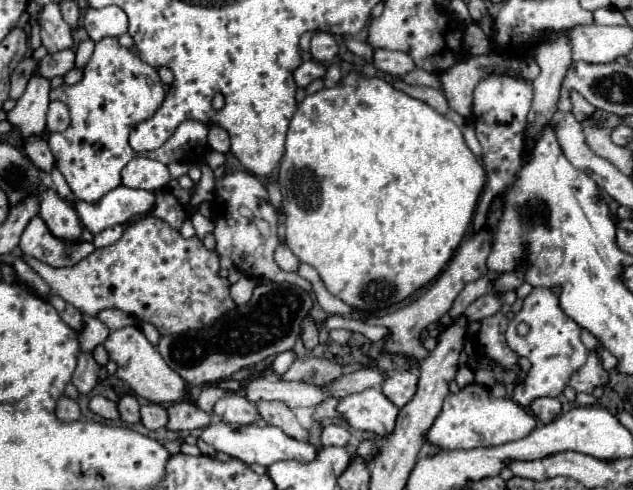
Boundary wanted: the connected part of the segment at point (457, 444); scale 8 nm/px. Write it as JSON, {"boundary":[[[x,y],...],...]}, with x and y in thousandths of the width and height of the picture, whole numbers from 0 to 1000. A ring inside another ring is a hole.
{"boundary":[[[739,784],[724,804],[708,804],[701,812],[701,833],[682,873],[673,886],[679,906],[689,906],[701,918],[746,918],[746,914],[774,914],[799,902],[821,898],[847,873],[847,853],[815,824],[809,812],[784,812],[774,804],[774,792],[761,784]]]}

